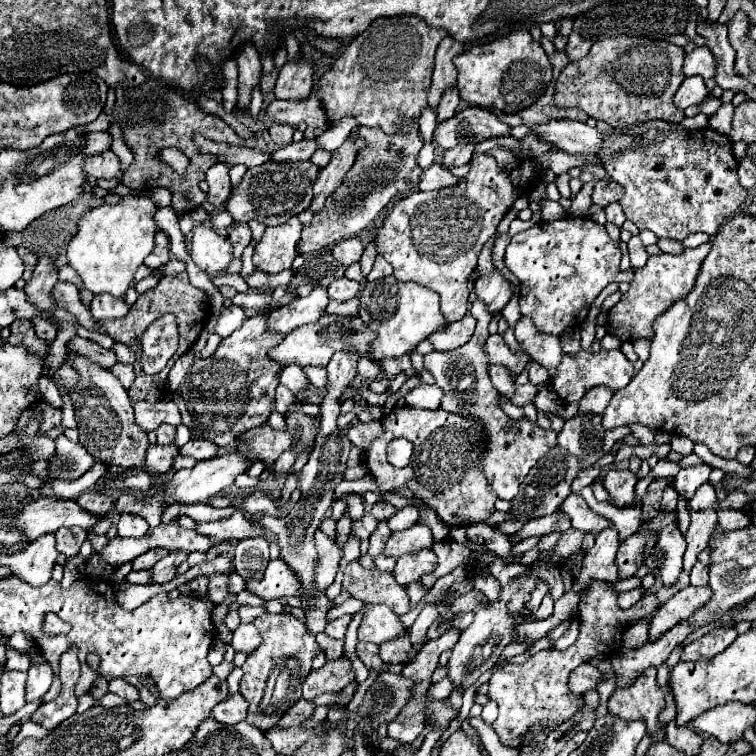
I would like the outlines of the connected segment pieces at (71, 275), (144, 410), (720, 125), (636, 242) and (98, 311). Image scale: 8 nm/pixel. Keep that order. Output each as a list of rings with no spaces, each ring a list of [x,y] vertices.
[[[66,265],[66,267],[60,267],[58,269],[58,279],[60,281],[70,281],[70,283],[74,283],[78,289],[80,289],[80,275],[70,267],[70,265]]]
[[[136,401],[134,403],[134,413],[136,413],[136,423],[148,433],[158,429],[162,423],[168,425],[180,425],[180,411],[176,403],[172,401],[158,401],[158,403],[148,403],[148,401]]]
[[[724,103],[710,119],[710,127],[724,133],[724,135],[730,135],[730,129],[732,129],[732,113],[734,113],[734,107],[732,103]]]
[[[632,235],[632,239],[628,241],[628,255],[630,255],[630,263],[632,263],[634,269],[640,269],[640,267],[646,265],[648,253],[646,253],[638,235]]]
[[[100,293],[94,295],[90,311],[94,319],[116,319],[124,317],[128,313],[128,303],[124,297],[112,297],[110,293]]]

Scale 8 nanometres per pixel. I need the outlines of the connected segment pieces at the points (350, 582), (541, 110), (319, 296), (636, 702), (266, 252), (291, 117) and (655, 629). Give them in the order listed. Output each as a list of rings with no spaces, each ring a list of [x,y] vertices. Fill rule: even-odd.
[[[358,559],[344,567],[342,589],[364,603],[384,603],[398,617],[410,611],[410,599],[402,585],[396,583],[392,573],[380,569],[364,569]]]
[[[554,85],[548,87],[544,97],[536,101],[536,105],[530,105],[528,109],[520,109],[520,113],[496,113],[506,125],[532,125],[532,123],[548,123],[552,119],[572,119],[572,121],[586,121],[588,115],[582,109],[558,109],[552,101]]]
[[[316,285],[316,289],[312,289],[310,295],[294,299],[288,307],[274,309],[268,317],[268,327],[276,333],[290,333],[300,325],[316,323],[324,315],[326,305],[328,305],[326,287]]]
[[[648,669],[644,677],[638,677],[628,689],[618,689],[608,701],[608,709],[614,717],[624,721],[644,721],[646,733],[652,741],[666,741],[666,725],[660,725],[658,715],[666,707],[664,693],[656,683],[656,669]]]
[[[292,217],[282,225],[267,227],[254,251],[254,265],[264,273],[280,273],[292,267],[296,257],[296,241],[300,239],[302,223]]]
[[[312,93],[308,99],[278,99],[268,105],[268,119],[274,123],[288,123],[296,127],[300,121],[306,123],[304,138],[314,139],[328,129],[326,111],[320,99]]]
[[[688,585],[686,589],[682,589],[680,593],[676,593],[668,603],[660,605],[660,609],[656,611],[654,621],[651,621],[649,627],[650,641],[658,641],[658,637],[662,637],[664,631],[672,629],[678,621],[692,617],[692,613],[702,607],[704,603],[710,601],[712,591],[708,587],[694,587]]]

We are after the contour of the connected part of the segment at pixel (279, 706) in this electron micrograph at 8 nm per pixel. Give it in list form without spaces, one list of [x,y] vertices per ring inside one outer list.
[[[266,613],[260,615],[254,625],[262,635],[262,643],[258,649],[254,649],[254,653],[248,655],[246,663],[242,665],[244,677],[240,681],[240,695],[250,703],[246,721],[264,731],[276,725],[280,717],[302,697],[300,685],[312,671],[312,659],[320,647],[308,633],[306,625],[294,615]]]

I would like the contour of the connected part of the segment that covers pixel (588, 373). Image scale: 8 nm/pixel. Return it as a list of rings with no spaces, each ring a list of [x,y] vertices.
[[[580,349],[576,355],[562,355],[562,361],[556,369],[556,373],[552,375],[552,389],[558,393],[558,397],[566,403],[578,403],[584,393],[596,385],[604,385],[612,391],[618,391],[622,387],[626,387],[630,383],[630,379],[634,377],[634,367],[632,363],[624,357],[624,353],[620,349],[614,349],[614,351],[598,351],[598,353],[592,353],[592,351],[584,351]]]

